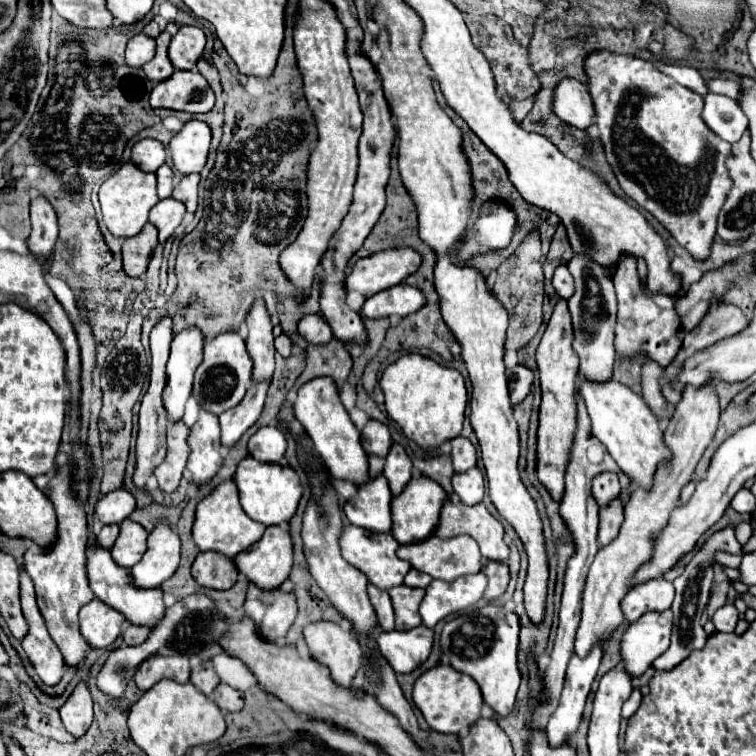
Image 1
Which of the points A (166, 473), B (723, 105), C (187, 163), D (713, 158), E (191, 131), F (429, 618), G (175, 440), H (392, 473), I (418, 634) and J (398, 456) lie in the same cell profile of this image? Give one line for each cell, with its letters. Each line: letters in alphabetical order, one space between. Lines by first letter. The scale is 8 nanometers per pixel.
A G
B
C E
D
F
H J
I

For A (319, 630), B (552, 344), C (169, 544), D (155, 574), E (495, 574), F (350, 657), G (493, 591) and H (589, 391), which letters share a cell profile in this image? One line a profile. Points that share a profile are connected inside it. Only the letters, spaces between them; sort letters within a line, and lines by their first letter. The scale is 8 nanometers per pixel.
A F
B
C D
E G
H

